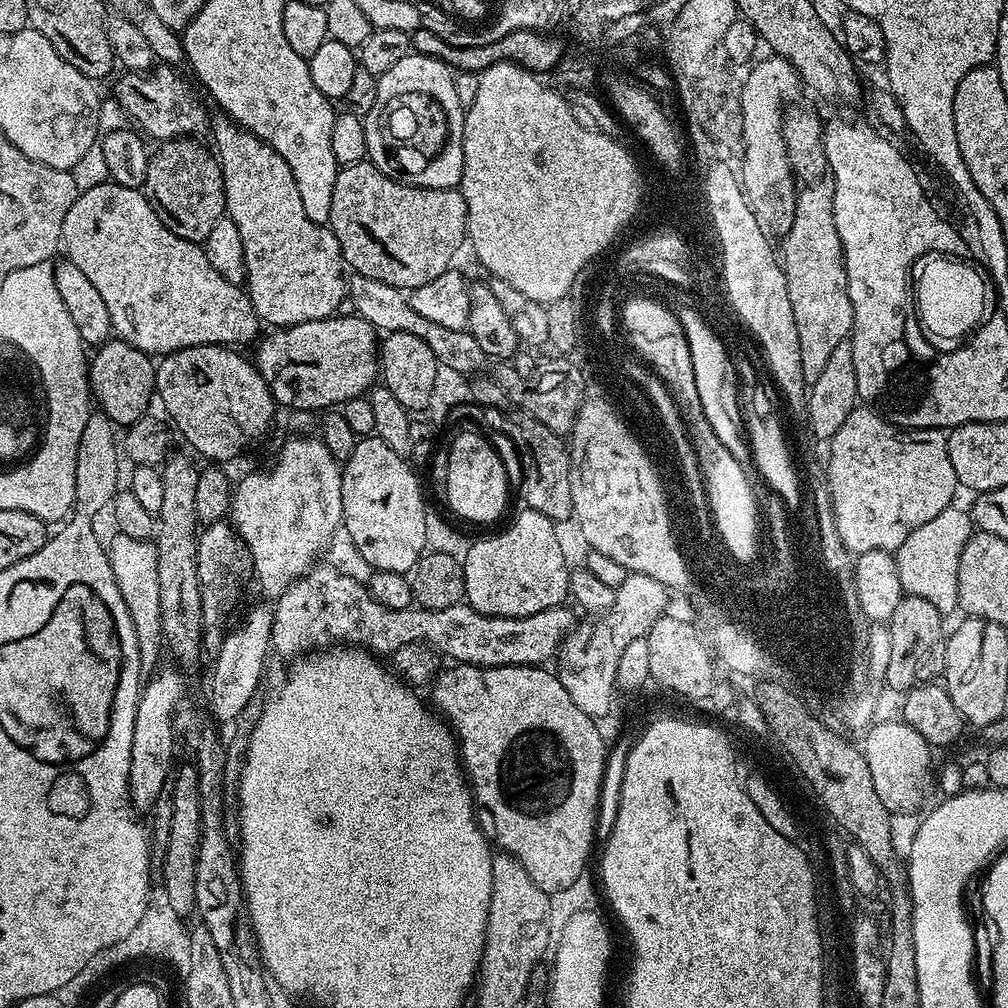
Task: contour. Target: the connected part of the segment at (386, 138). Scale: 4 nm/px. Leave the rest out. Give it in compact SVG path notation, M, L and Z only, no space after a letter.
M410 54L406 58L402 58L402 62L398 62L398 66L390 66L390 70L386 70L379 76L378 98L374 101L372 109L368 111L368 115L364 117L364 129L366 130L366 146L368 147L367 159L375 168L382 170L382 174L419 188L456 188L459 185L464 165L462 138L464 137L464 113L466 110L462 106L462 102L458 102L458 94L454 91L454 82L452 81L453 75L452 68L433 56Z

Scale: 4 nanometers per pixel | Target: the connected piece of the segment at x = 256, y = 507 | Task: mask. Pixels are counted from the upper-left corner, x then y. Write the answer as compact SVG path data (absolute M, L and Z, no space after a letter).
M296 434L292 437L293 440L288 440L280 448L280 457L276 460L276 465L273 468L268 468L265 472L252 472L245 478L241 484L235 485L232 493L232 506L230 509L230 520L234 525L240 537L246 542L246 546L250 546L250 554L252 555L252 566L254 569L255 579L260 579L260 584L266 591L272 595L272 598L277 598L283 594L287 588L297 579L307 575L313 569L314 565L319 561L320 555L324 552L324 547L328 544L328 536L332 536L342 528L342 521L344 515L342 514L342 478L340 473L342 471L341 465L338 463L335 456L330 454L330 450L325 446L323 440L317 438L312 434Z

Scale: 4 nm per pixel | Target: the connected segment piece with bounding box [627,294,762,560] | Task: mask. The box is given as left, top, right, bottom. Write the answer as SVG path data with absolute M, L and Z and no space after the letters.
M644 294L641 300L635 300L633 303L628 304L627 320L630 329L634 328L636 332L640 332L640 353L645 365L658 375L665 387L668 388L677 410L680 411L681 417L691 421L692 436L696 438L696 446L700 449L700 458L704 461L704 469L710 472L710 487L713 489L713 501L707 508L715 510L717 519L720 520L721 531L724 532L724 539L728 542L728 546L732 548L732 552L736 556L750 556L756 560L758 548L762 544L762 533L760 534L760 530L762 531L762 520L758 515L755 496L752 493L754 484L752 480L748 481L749 469L739 464L738 459L723 445L721 438L718 438L713 427L710 426L709 419L706 418L706 413L702 408L702 401L698 398L693 359L690 358L690 346L686 340L686 334L683 333L683 326L679 324L678 318L667 303L661 302L648 294Z

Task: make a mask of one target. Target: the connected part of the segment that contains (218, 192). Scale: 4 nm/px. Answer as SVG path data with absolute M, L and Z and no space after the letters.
M191 137L174 138L163 141L155 152L149 157L147 166L147 178L145 180L145 191L155 206L156 212L162 218L163 224L174 234L187 241L203 243L214 225L226 214L227 204L225 202L224 175L221 173L219 159L215 153L200 144L199 139Z

